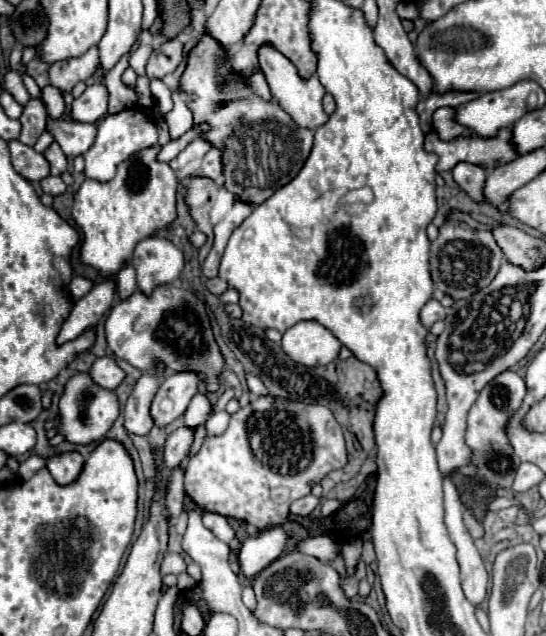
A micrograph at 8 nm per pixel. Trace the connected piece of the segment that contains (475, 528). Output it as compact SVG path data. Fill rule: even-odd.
M468 508L465 509L463 520L466 527L468 527L468 531L470 531L470 535L472 535L474 539L482 539L484 535L483 526L472 517L472 512Z

